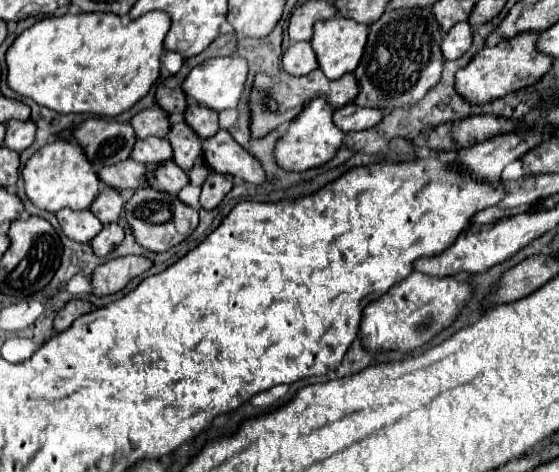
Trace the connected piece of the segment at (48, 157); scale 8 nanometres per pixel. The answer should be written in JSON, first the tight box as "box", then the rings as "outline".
{"box":[23,140,101,212],"outline":[[[55,140],[39,148],[25,164],[23,178],[25,192],[33,204],[49,212],[59,212],[65,206],[85,210],[93,204],[101,188],[101,180],[97,178],[93,164],[85,158],[85,152],[81,152],[81,146],[77,146],[75,140]]]}

